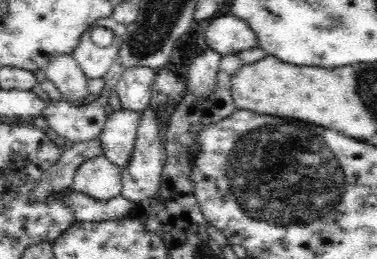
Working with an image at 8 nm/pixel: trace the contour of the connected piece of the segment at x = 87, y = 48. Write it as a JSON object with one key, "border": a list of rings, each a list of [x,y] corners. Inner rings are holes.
{"border":[[[109,17],[97,19],[95,23],[90,25],[90,29],[81,33],[79,41],[72,49],[71,54],[87,79],[94,77],[102,78],[109,71],[121,47],[125,30],[126,26],[117,23],[112,17]],[[95,25],[102,25],[114,31],[114,40],[110,46],[100,48],[91,42],[89,36],[91,29]]]}

